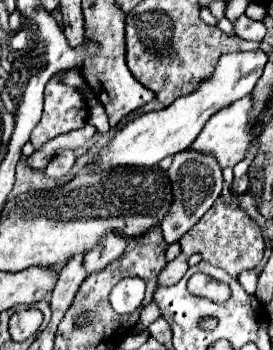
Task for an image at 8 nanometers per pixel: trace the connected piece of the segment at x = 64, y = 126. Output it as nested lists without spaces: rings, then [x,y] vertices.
[[[59,72],[45,86],[45,110],[29,140],[35,150],[67,130],[85,126],[89,118],[85,96],[77,88],[63,84],[65,74],[67,72]]]

